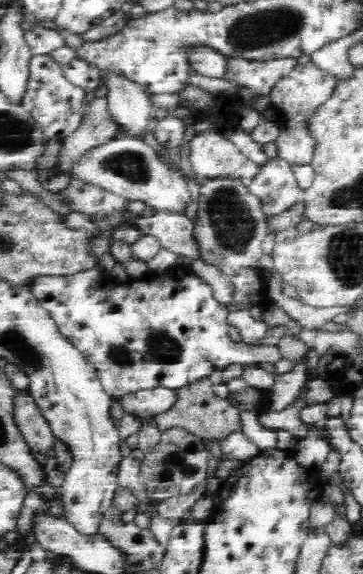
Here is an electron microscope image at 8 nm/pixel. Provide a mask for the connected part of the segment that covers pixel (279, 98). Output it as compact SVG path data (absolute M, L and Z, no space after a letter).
M311 61L308 63L296 64L296 67L290 72L290 75L287 75L286 78L278 81L276 87L270 93L270 104L273 104L275 109L279 109L281 113L278 117L278 128L280 129L280 135L278 139L275 139L275 146L277 147L277 157L287 161L291 165L308 165L314 155L314 139L310 138L310 134L306 132L306 119L312 111L319 104L324 103L326 99L331 97L331 93L334 90L335 84L339 80L332 75L331 73L321 70L316 67Z

